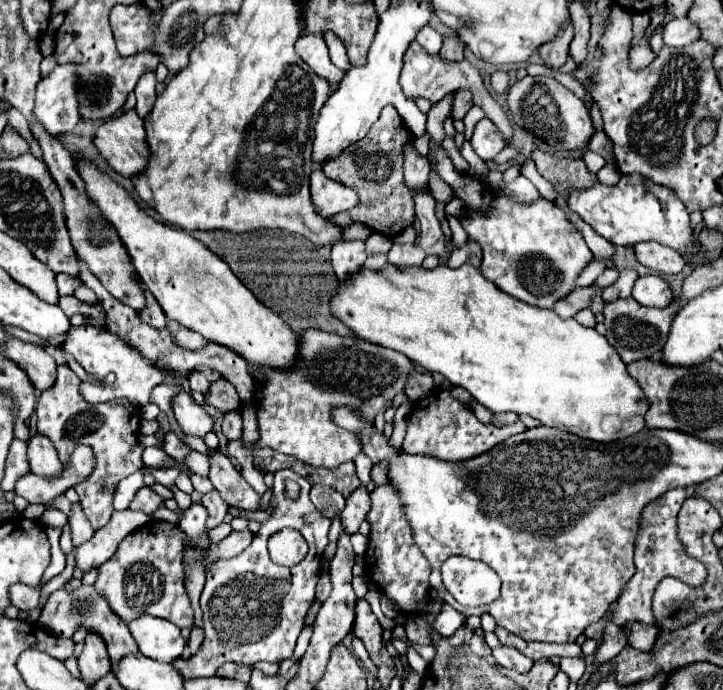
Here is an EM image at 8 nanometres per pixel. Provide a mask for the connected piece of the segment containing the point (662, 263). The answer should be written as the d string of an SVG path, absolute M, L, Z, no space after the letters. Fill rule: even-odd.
M645 241L645 243L637 243L635 245L635 257L641 265L659 271L659 273L679 273L685 267L685 259L659 243L653 241Z

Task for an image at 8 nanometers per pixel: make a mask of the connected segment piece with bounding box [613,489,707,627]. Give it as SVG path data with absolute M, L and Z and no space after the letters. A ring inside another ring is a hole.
M671 489L651 501L639 519L639 533L635 541L635 575L625 583L625 589L621 591L617 599L617 609L613 615L613 623L623 627L627 623L639 621L639 623L653 623L653 613L651 613L651 597L657 587L657 583L663 577L677 577L679 581L687 583L689 587L701 587L705 583L707 569L701 565L697 559L689 557L683 549L683 545L677 539L677 513L681 505L685 503L687 495L685 489Z

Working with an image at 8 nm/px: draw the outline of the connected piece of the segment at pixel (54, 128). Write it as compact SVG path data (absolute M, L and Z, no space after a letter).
M61 63L47 77L43 77L37 85L35 117L51 135L73 131L77 123L81 121L81 115L77 111L77 83L79 83L77 69L79 69L77 63Z

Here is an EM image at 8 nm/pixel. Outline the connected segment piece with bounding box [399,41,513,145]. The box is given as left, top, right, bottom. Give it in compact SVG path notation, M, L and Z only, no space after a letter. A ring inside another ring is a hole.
M413 41L409 45L409 51L405 51L405 59L403 59L403 71L401 71L401 79L399 79L401 87L403 87L403 93L409 97L409 99L415 99L415 97L425 97L433 103L441 101L445 95L457 91L457 89L469 89L475 97L475 105L479 105L485 113L485 117L489 117L495 127L503 133L503 139L505 139L505 145L511 145L511 137L513 137L513 123L509 119L509 115L503 111L503 107L491 97L491 93L487 91L479 71L469 65L467 61L461 61L461 63L445 63L443 59L439 59L439 55L429 55L417 41Z

